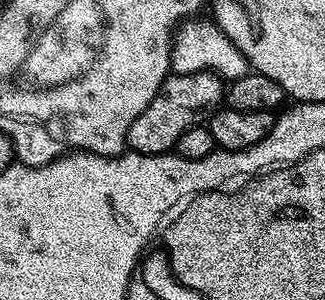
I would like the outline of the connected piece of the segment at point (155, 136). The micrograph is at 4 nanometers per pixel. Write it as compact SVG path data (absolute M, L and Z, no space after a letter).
M210 69L197 70L188 74L168 73L167 79L159 85L159 91L153 96L151 103L139 113L137 120L133 120L133 124L127 133L127 146L137 154L166 153L174 147L175 141L178 140L181 132L200 121L199 113L202 110L208 109L207 111L210 111L212 108L218 107L224 101L224 98L224 79Z

